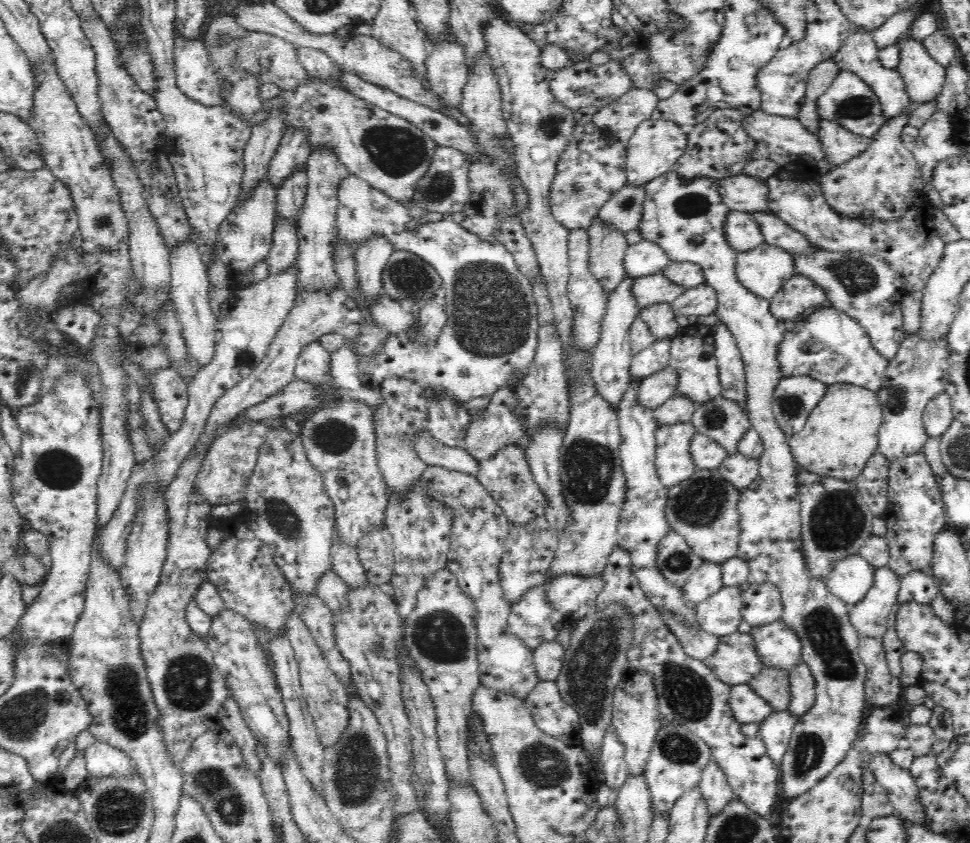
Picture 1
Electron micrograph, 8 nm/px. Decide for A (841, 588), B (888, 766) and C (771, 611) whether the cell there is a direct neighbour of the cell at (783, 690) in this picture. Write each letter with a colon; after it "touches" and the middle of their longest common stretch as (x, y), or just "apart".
A: apart
B: apart
C: apart

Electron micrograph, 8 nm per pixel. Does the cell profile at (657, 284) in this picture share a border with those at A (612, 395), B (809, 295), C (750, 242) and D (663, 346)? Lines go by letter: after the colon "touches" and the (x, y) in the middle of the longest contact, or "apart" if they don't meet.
A: touches (634, 295)
B: apart
C: apart
D: apart

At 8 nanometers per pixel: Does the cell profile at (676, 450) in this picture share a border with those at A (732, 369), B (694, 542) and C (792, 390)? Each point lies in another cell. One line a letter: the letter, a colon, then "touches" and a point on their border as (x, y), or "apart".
A: apart
B: touches (683, 480)
C: apart

